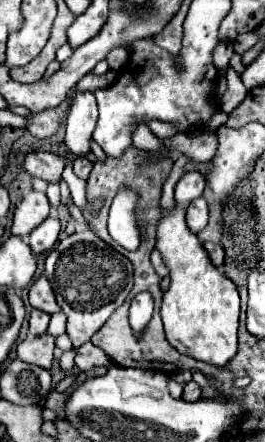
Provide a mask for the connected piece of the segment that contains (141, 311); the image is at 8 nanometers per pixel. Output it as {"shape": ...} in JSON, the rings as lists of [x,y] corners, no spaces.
{"shape":[[[141,292],[131,300],[131,308],[129,308],[129,322],[131,328],[141,334],[143,328],[147,326],[147,322],[151,320],[154,311],[154,299],[149,292]]]}

